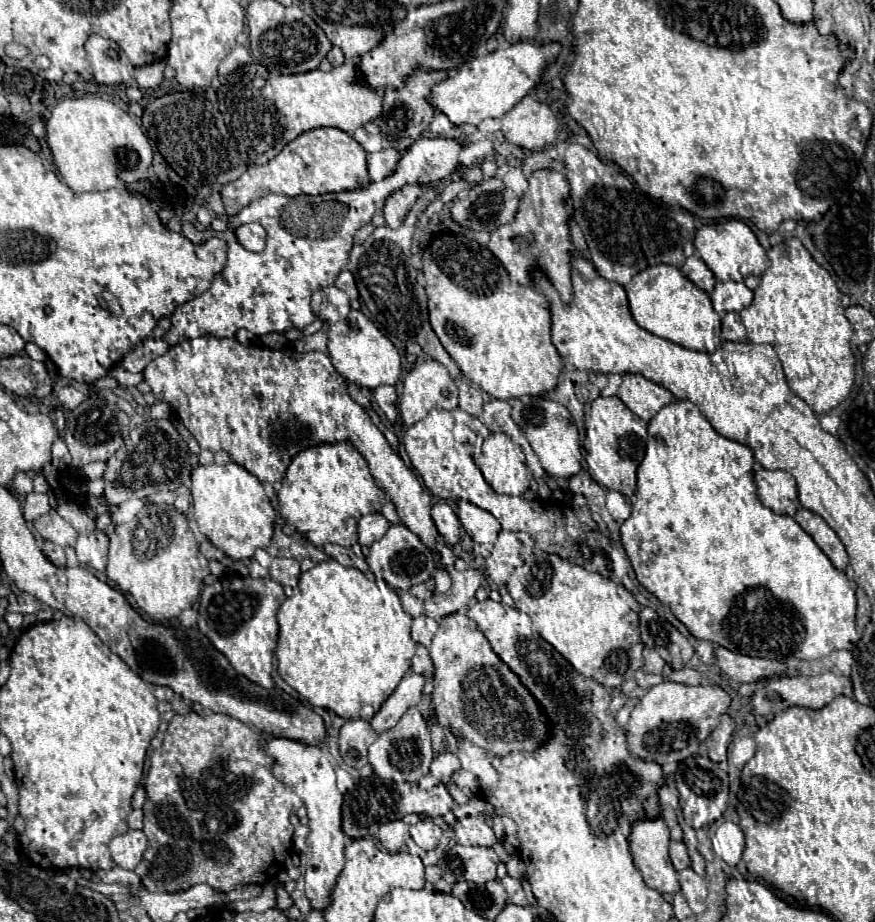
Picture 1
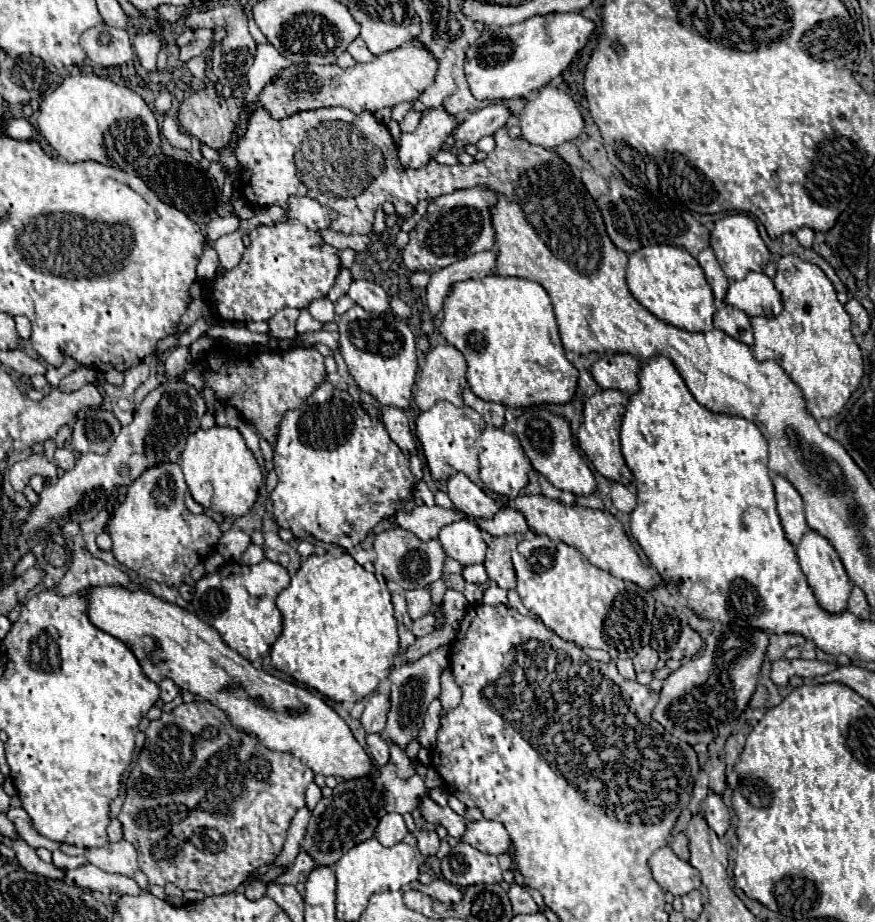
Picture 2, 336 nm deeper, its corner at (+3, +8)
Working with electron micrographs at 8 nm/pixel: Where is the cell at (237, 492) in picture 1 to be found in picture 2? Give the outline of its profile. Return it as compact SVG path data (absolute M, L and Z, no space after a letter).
M214 425L206 431L198 429L196 433L192 433L180 455L180 467L194 501L226 517L246 515L256 503L258 487L264 481L256 457L246 447L240 431L234 427Z

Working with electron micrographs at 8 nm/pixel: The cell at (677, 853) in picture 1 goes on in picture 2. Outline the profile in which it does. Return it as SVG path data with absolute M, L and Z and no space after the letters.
M678 833L670 845L670 849L680 857L680 859L688 859L690 853L688 853L688 837L684 833Z

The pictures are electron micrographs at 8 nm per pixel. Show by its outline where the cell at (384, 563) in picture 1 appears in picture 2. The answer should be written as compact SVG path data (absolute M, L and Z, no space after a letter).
M390 529L376 535L374 551L376 551L374 561L376 571L380 571L386 581L398 583L402 589L424 589L442 577L446 553L440 541L420 541L414 533L406 529Z

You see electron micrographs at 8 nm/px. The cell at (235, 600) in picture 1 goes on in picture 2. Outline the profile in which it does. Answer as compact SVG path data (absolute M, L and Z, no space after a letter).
M264 559L258 565L228 563L196 583L192 607L196 615L212 625L220 637L244 659L254 661L270 653L272 643L282 633L282 613L276 607L278 593L288 585L290 575L282 565Z

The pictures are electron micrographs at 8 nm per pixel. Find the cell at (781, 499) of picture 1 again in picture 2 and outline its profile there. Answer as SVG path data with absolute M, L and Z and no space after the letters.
M780 475L774 479L774 493L776 493L776 511L780 515L782 529L786 533L786 539L792 545L800 543L800 537L808 531L806 519L804 519L804 501L800 493Z

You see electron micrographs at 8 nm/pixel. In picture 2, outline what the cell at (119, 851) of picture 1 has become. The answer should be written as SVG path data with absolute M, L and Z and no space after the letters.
M118 841L118 843L108 843L104 847L94 847L86 849L84 857L88 863L100 867L106 873L120 873L126 877L134 877L138 871L138 861L136 861L136 849L128 841Z

